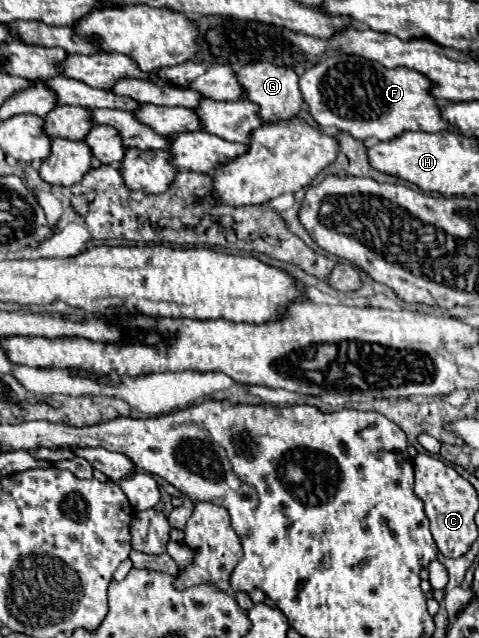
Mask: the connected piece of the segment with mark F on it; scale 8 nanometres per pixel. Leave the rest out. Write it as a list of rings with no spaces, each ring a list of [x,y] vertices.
[[[330,57],[300,77],[300,91],[320,127],[338,127],[356,139],[390,141],[406,131],[438,133],[452,129],[442,119],[440,105],[432,95],[432,81],[412,69],[388,69],[360,57]]]

